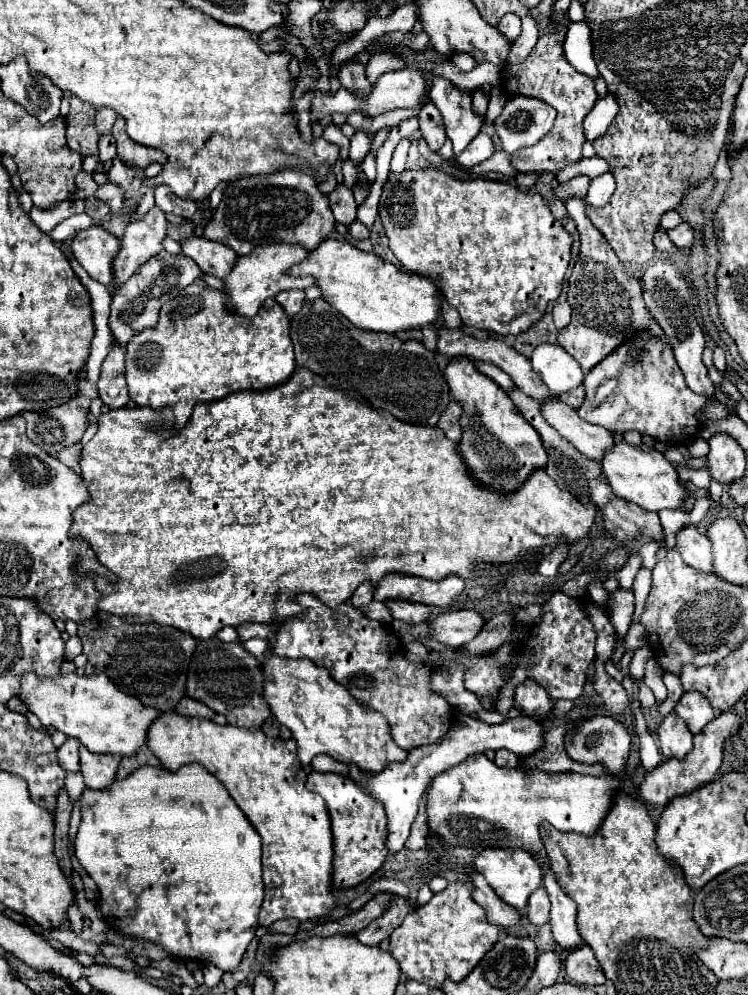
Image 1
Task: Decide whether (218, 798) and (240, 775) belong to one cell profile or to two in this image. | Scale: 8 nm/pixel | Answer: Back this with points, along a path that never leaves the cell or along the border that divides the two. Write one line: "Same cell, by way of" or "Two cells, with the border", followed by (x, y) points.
Two cells, with the border (198, 763), (223, 783), (231, 799), (235, 801), (237, 807), (241, 809), (244, 816), (247, 816), (247, 819), (251, 822)

